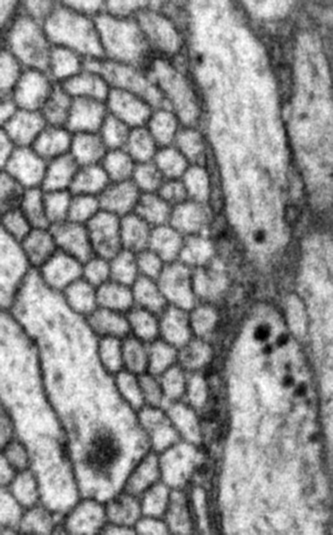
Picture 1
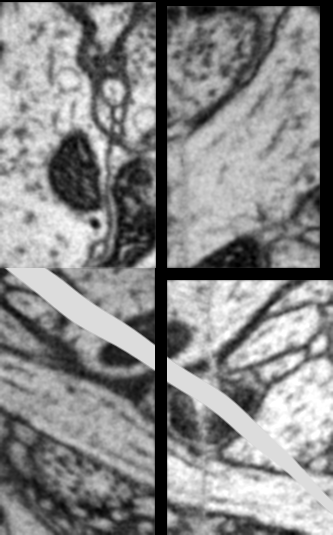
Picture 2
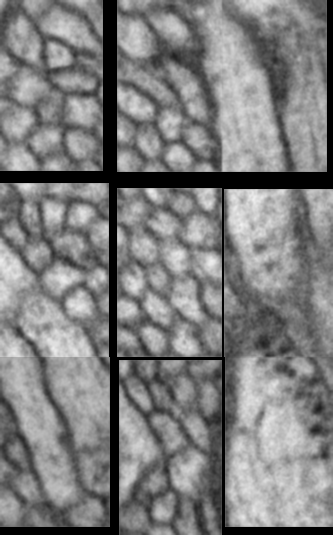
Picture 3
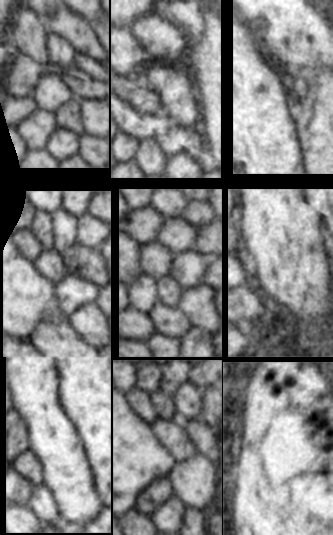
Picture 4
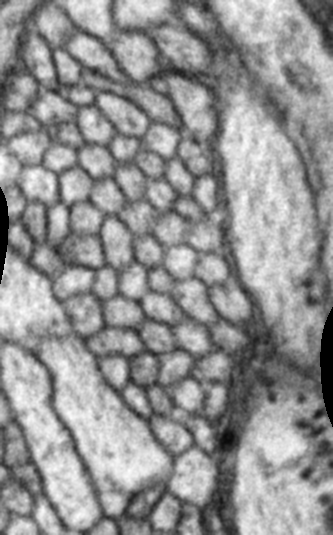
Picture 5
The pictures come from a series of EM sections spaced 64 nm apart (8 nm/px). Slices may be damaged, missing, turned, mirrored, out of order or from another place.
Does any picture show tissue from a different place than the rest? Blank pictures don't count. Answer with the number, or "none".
2

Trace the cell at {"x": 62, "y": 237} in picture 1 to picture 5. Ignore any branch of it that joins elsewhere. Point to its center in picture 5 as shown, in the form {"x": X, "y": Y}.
{"x": 87, "y": 251}

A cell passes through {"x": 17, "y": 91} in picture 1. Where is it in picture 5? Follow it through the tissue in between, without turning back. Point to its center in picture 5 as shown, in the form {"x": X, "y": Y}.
{"x": 50, "y": 109}

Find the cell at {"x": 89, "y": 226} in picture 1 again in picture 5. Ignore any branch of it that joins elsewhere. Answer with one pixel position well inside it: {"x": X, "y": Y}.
{"x": 120, "y": 245}

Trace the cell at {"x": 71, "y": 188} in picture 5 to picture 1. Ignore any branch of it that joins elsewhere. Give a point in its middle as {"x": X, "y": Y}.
{"x": 60, "y": 172}

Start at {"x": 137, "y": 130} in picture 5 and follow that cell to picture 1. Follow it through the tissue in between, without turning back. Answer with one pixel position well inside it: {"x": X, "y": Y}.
{"x": 131, "y": 110}

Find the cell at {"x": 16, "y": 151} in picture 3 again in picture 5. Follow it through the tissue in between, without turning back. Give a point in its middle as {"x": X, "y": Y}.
{"x": 38, "y": 185}

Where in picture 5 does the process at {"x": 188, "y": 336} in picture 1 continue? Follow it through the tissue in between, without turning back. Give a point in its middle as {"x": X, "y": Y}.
{"x": 195, "y": 338}

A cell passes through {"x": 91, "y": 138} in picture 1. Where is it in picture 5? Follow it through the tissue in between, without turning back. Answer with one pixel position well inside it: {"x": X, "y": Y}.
{"x": 97, "y": 163}

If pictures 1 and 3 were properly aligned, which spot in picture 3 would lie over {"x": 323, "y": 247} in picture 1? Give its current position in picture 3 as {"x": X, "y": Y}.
{"x": 324, "y": 257}

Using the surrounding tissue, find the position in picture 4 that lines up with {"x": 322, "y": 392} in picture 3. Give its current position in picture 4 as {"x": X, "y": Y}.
{"x": 329, "y": 407}

